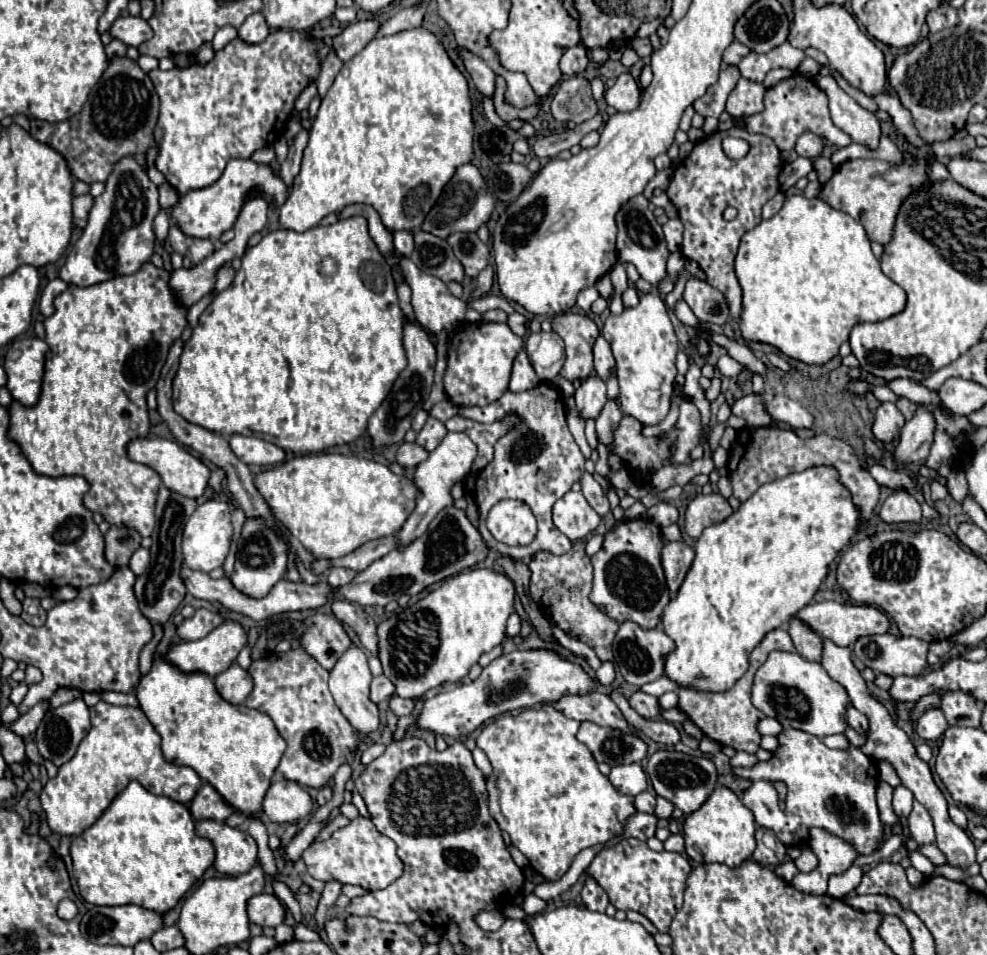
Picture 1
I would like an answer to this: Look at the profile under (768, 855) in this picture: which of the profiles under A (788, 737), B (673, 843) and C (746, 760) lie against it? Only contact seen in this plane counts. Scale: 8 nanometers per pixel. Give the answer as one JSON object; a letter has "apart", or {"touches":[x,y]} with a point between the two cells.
{"A":{"touches":[781,842]},"B":"apart","C":"apart"}

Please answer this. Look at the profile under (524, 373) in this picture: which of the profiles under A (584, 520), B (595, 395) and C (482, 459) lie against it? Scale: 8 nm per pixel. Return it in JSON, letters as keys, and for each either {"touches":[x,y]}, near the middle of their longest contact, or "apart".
{"A":"apart","B":"apart","C":"apart"}

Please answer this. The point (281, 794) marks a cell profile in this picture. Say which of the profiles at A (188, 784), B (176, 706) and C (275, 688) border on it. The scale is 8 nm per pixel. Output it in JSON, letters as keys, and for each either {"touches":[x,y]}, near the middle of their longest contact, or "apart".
{"A":"apart","B":{"touches":[265,794]},"C":{"touches":[293,781]}}

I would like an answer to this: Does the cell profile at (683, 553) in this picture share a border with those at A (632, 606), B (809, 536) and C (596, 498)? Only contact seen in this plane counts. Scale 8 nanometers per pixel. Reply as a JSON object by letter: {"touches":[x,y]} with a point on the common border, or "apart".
{"A":{"touches":[663,570]},"B":{"touches":[686,573]},"C":"apart"}

